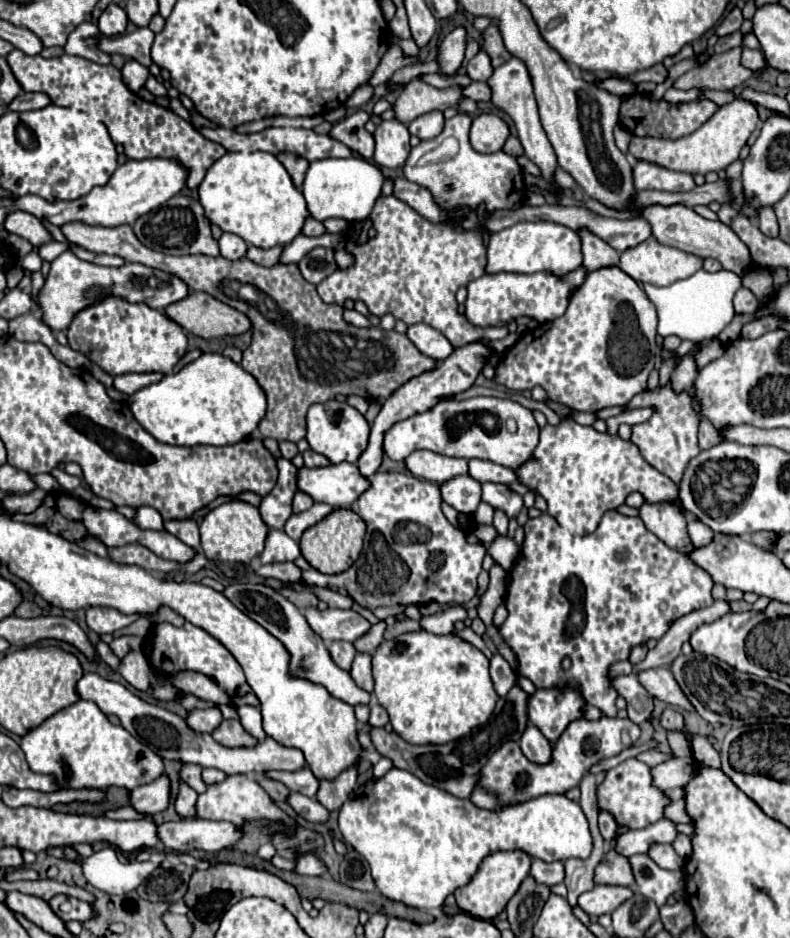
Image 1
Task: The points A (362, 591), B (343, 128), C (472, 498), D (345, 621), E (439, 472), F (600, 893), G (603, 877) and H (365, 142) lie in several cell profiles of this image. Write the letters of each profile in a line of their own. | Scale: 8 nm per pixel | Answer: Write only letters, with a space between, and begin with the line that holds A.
A
B H
C
D
E
F
G

